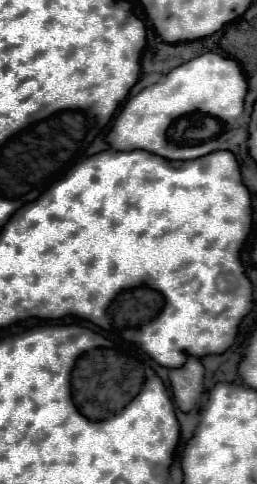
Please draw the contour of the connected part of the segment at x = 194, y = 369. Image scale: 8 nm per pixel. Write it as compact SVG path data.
M190 358L184 366L178 370L170 370L170 386L174 400L180 410L190 412L202 392L204 382L204 366L198 358Z

